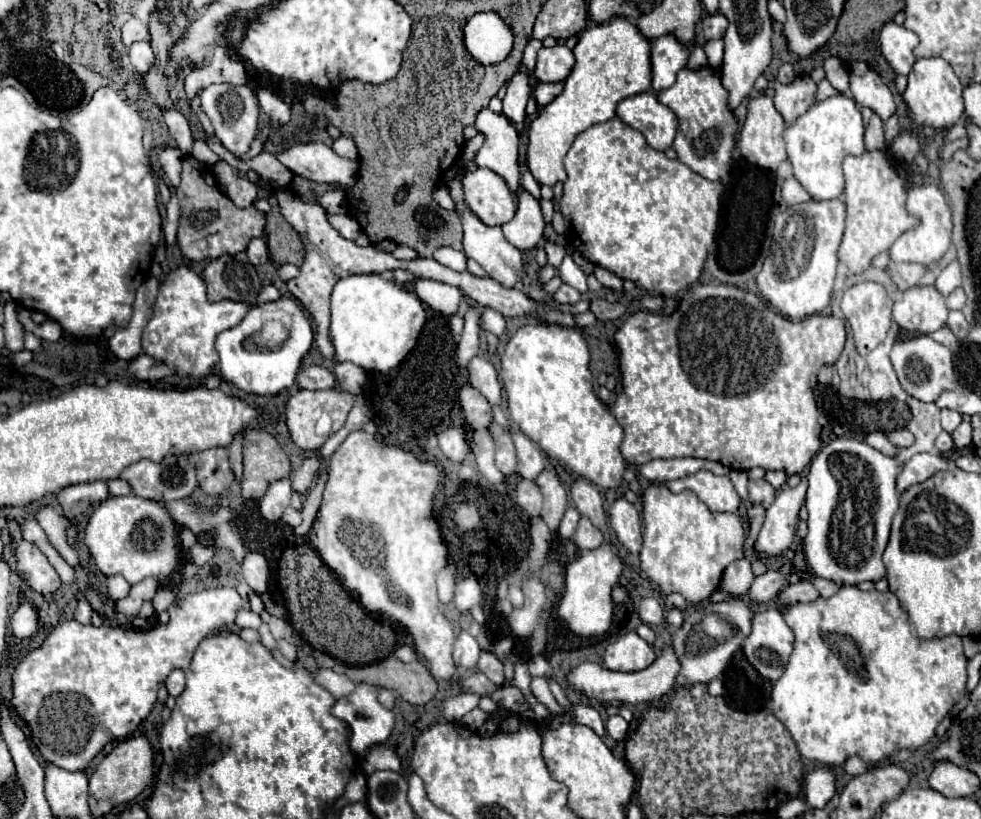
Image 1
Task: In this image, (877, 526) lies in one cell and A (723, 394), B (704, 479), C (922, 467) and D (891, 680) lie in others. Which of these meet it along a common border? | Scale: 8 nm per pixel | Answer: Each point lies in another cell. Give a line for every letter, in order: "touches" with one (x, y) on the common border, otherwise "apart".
A: touches (812, 458)
B: apart
C: touches (895, 481)
D: touches (849, 585)

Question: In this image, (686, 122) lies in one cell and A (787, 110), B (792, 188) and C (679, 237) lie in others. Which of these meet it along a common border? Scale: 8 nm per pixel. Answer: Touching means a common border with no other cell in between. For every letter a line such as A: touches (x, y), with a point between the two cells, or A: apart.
A: apart
B: apart
C: touches (697, 172)

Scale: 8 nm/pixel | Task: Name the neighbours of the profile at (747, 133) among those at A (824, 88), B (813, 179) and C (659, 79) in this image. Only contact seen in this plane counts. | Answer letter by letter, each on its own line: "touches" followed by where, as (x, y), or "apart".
A: apart
B: touches (785, 143)
C: apart

